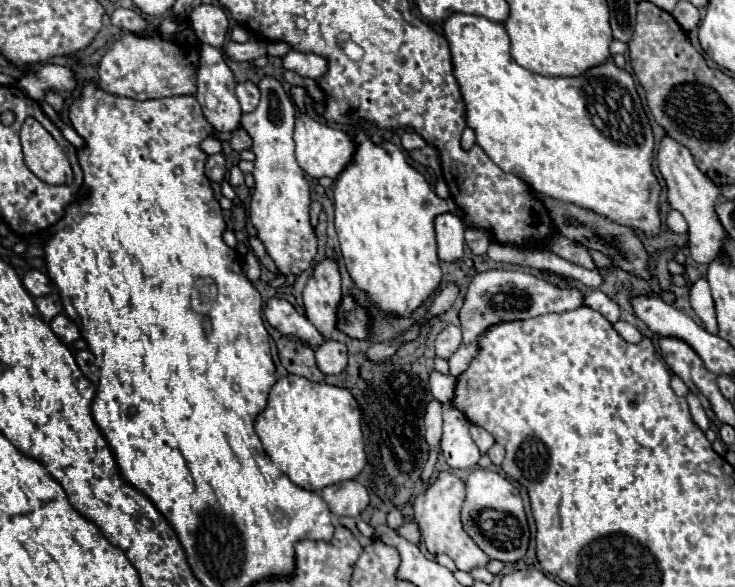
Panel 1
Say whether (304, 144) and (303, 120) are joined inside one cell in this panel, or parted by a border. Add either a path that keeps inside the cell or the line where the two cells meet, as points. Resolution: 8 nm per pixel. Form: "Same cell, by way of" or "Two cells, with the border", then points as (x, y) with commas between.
Same cell, by way of (301, 128)

